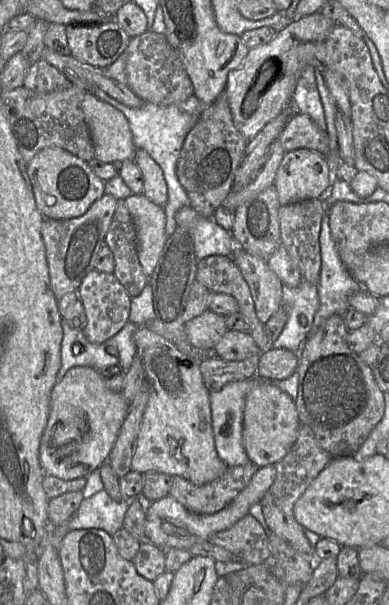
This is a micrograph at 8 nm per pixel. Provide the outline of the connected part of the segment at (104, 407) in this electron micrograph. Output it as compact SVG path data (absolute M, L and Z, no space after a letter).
M88 366L71 368L51 391L50 413L39 448L45 473L71 480L87 477L108 462L128 410L129 403L123 394L112 391L100 372Z

